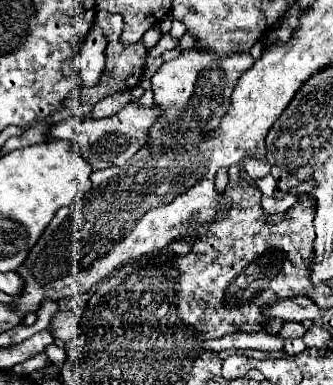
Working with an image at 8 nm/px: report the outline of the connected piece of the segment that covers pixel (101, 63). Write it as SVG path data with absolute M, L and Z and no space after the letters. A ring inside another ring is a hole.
M94 27L90 29L90 35L86 35L82 47L78 47L76 61L86 87L94 87L104 73L106 45L108 45L108 39L102 35L102 29Z

